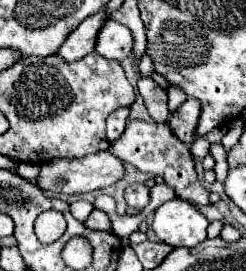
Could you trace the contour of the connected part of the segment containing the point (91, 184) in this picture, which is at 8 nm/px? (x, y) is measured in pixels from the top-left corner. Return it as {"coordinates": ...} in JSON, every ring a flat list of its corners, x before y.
{"coordinates":[[110,151,104,153,94,153,82,159,52,159,40,167,40,179,36,181,38,187,44,191,56,191,56,193,88,193,96,189,110,187,118,183,124,177,124,163,110,155]]}

